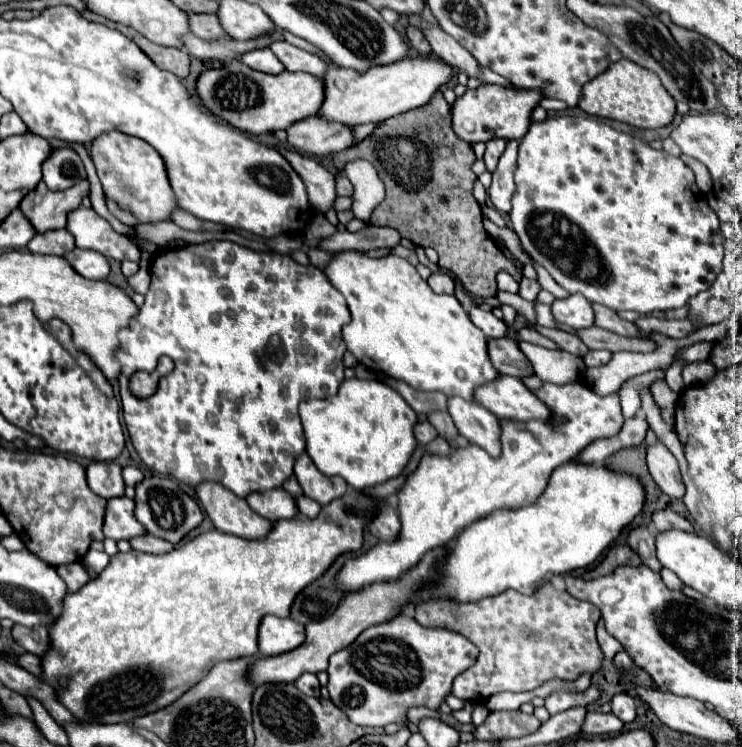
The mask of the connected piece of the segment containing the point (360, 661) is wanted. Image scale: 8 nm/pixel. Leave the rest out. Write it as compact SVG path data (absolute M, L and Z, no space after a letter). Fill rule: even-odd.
M399 614L385 624L371 626L351 646L331 656L327 668L327 690L333 704L337 704L337 708L341 708L357 726L387 726L391 722L401 724L405 722L405 712L411 706L427 706L437 710L445 696L451 694L455 676L473 666L473 660L477 660L477 648L469 644L469 640L465 640L461 634L439 628L425 628L415 618Z

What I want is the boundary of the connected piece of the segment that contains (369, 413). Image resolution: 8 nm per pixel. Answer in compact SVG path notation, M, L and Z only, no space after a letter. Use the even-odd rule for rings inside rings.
M359 378L345 380L333 398L329 396L323 400L317 400L317 398L305 400L301 402L299 412L301 412L299 416L301 416L301 424L305 432L305 442L307 442L305 450L309 458L313 460L313 464L317 466L317 470L327 476L341 476L353 488L367 488L367 486L383 484L399 476L417 446L415 436L413 436L417 414L393 388L377 380L359 380Z

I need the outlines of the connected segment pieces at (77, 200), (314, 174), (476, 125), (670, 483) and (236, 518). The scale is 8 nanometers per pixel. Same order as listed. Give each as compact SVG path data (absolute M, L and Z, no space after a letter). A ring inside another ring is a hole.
M81 180L73 188L65 192L53 192L45 186L45 182L39 182L23 200L21 208L25 210L25 216L33 224L37 232L57 230L67 226L67 214L81 206L81 200L89 196L89 182Z
M277 148L277 150L285 156L285 160L293 166L293 170L303 180L311 206L319 212L331 208L333 200L337 198L333 174L321 164L317 164L313 158L299 154L297 150L287 150L287 148Z
M481 84L477 90L467 90L453 104L453 130L455 134L469 142L487 142L493 138L505 140L521 140L529 128L531 112L539 106L543 94L539 90L523 90L523 88L505 88L497 84Z
M657 442L647 448L647 464L653 480L665 494L669 494L671 498L685 496L685 484L681 480L679 464L663 442Z
M217 482L197 484L195 494L213 526L225 534L235 534L247 540L263 540L271 530L271 522L253 512L247 500L233 496Z

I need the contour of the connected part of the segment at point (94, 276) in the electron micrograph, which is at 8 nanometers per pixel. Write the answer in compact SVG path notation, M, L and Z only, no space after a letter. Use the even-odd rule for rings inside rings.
M75 248L73 252L67 252L63 258L71 264L71 268L77 274L81 274L87 280L105 280L109 274L109 262L105 260L105 256L99 256L99 252Z

